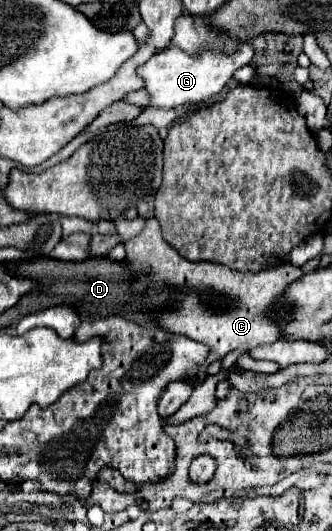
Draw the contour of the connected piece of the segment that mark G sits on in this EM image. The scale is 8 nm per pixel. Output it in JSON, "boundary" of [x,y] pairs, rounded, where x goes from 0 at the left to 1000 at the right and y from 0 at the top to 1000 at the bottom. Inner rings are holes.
{"boundary":[[[512,85],[506,96],[458,104],[434,122],[416,130],[416,145],[434,153],[434,171],[452,179],[452,194],[428,205],[530,205],[536,198],[596,198],[627,190],[633,183],[657,179],[681,156],[699,149],[705,134],[747,122],[753,111],[765,107],[765,89],[759,85],[729,85],[711,100],[699,104],[669,104],[669,100],[639,100],[614,96],[596,107],[572,107],[530,85]],[[608,111],[627,111],[627,126]]]}

